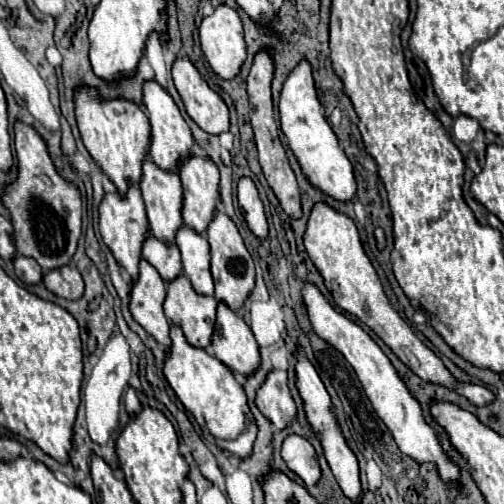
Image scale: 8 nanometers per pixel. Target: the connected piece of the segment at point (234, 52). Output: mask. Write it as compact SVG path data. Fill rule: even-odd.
M219 5L213 15L205 17L199 27L203 55L221 79L233 79L247 57L243 23L235 9Z

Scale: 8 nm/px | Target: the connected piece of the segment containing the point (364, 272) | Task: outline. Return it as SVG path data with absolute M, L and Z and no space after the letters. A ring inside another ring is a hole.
M319 203L313 207L309 223L307 223L307 231L305 231L305 249L313 261L313 265L317 267L317 271L321 273L325 287L329 289L329 293L333 295L333 301L339 309L351 313L353 317L357 317L361 323L365 323L369 329L373 329L373 333L423 381L429 381L433 385L445 385L449 389L455 389L459 395L463 395L465 399L469 399L473 405L483 407L495 401L495 393L491 389L487 389L485 385L475 385L475 383L459 383L451 371L443 365L443 361L429 349L425 347L417 335L411 331L411 327L401 319L401 315L391 307L383 285L379 281L377 271L373 269L369 257L365 255L361 241L359 241L359 233L355 223L331 209L325 203Z

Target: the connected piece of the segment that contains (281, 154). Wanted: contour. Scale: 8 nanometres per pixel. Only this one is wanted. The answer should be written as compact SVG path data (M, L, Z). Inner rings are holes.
M259 51L253 67L249 71L247 77L247 93L249 93L249 101L251 101L251 127L255 133L255 143L257 143L257 151L259 151L259 163L263 169L263 175L269 183L269 187L273 189L273 193L277 195L283 211L291 217L291 219L299 219L301 213L301 195L299 195L299 187L297 187L297 179L289 167L285 149L279 141L279 131L277 131L277 123L275 123L275 115L273 115L273 101L271 101L271 79L273 79L273 61L269 51Z

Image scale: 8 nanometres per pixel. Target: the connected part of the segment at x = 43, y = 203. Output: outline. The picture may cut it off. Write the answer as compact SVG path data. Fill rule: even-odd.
M15 121L17 179L3 187L3 205L13 223L13 241L17 253L33 257L45 271L67 265L77 249L81 235L81 195L75 183L63 179L49 155L47 141L27 123Z

